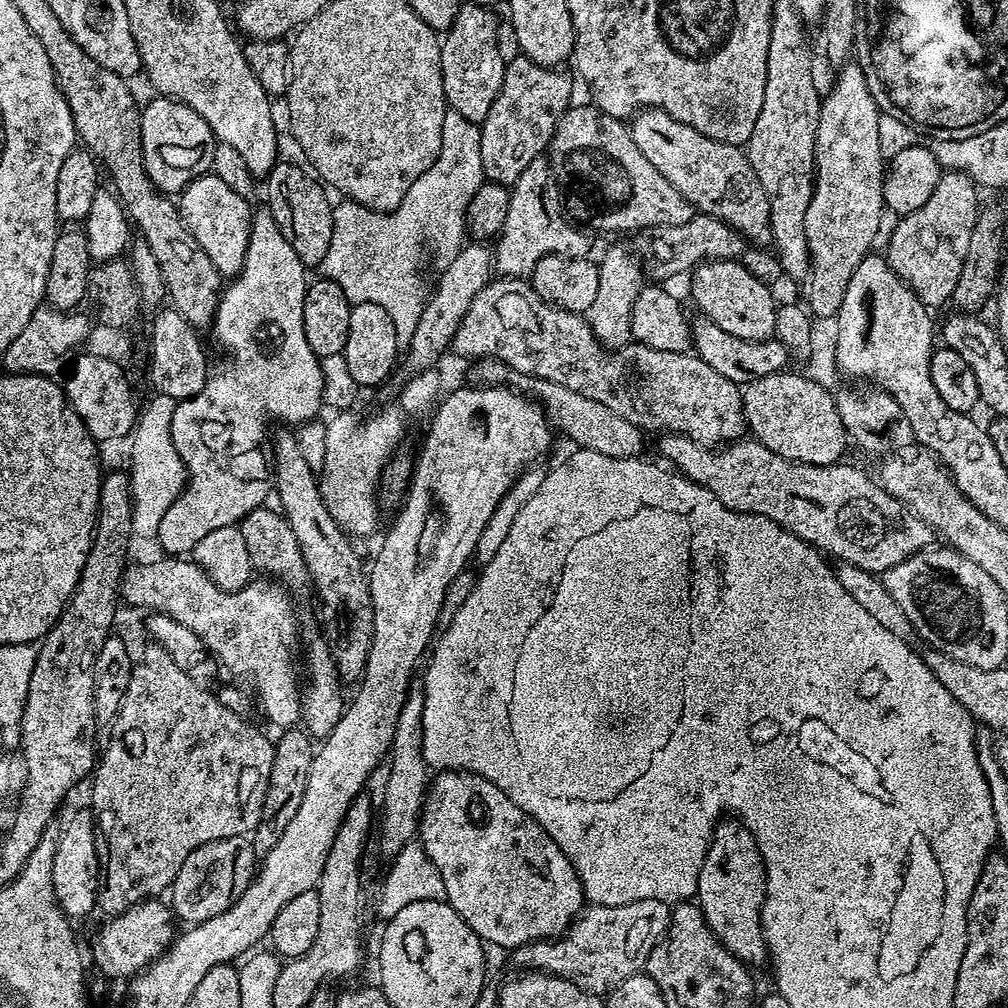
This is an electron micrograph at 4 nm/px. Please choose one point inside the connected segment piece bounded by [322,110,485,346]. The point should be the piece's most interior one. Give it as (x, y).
(379, 261)

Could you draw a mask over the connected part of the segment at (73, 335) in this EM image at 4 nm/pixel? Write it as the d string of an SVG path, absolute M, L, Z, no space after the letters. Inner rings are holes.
M47 306L34 310L34 314L30 314L30 322L26 322L18 338L14 338L14 342L10 342L2 353L3 371L14 376L55 377L55 372L69 363L70 357L77 351L75 348L87 338L92 328L93 321L88 321L82 313L80 310L59 312Z

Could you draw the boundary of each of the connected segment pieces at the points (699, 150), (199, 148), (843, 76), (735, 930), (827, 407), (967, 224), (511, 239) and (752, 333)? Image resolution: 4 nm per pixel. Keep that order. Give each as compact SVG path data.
M646 108L630 120L634 146L654 165L654 170L692 203L697 213L725 220L745 241L756 246L772 244L770 202L758 174L750 166L745 149L706 138L694 126L686 126L660 108Z
M157 95L140 113L140 141L144 166L150 182L158 191L165 194L179 194L197 176L205 175L211 169L216 135L206 126L206 122L177 100Z
M849 62L837 72L840 73L837 74L832 89L826 92L820 102L816 131L816 185L812 187L810 207L806 210L806 246L810 267L803 285L803 303L816 318L835 317L842 306L842 298L846 298L846 286L850 286L850 278L854 270L858 270L858 262L862 262L862 258L869 255L873 251L872 246L877 243L875 234L885 209L883 188L886 157L878 146L878 122L882 115L880 107L874 102L866 86L866 78L859 64Z
M724 818L712 832L712 845L706 862L698 874L695 899L710 930L738 959L749 966L765 963L766 945L760 925L760 911L766 894L764 859L756 845L754 834L736 818Z
M792 371L758 378L743 389L747 431L766 450L774 450L774 454L787 460L814 466L841 463L845 459L844 447L849 447L850 441L838 414L835 395L818 381Z
M945 171L929 201L913 213L901 215L896 228L886 240L888 264L900 275L901 280L906 281L916 291L916 296L929 309L936 310L939 304L947 305L954 294L954 286L958 286L958 274L962 274L962 262L966 262L966 250L970 250L970 234L974 234L976 213L982 207L982 200L976 197L976 192L978 193L978 186L968 173Z
M547 159L530 162L522 174L510 186L510 210L506 210L506 222L495 241L494 268L504 278L531 277L534 266L547 256L583 256L589 255L592 244L584 232L568 224L564 212L560 209L558 181L552 174L552 166Z
M709 260L706 264L696 265L691 273L692 296L696 299L696 304L701 308L703 315L716 323L726 334L734 338L746 338L747 340L770 340L776 335L774 330L774 318L778 307L778 300L772 297L773 289L767 284L763 284L750 270L746 270L735 260Z

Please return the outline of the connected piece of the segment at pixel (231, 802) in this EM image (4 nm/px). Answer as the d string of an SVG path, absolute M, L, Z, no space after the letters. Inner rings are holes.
M159 646L151 647L145 650L144 657L133 667L121 708L110 725L112 733L109 734L105 744L103 741L102 751L90 776L93 784L91 809L95 816L95 831L102 841L102 883L98 889L98 908L100 912L101 910L108 912L104 914L124 912L144 900L159 897L161 895L159 892L167 893L172 887L182 862L186 862L186 858L190 858L190 854L198 850L198 846L206 842L214 842L218 838L248 836L252 833L260 821L262 802L266 798L266 786L270 782L270 766L274 766L274 744L271 739L267 740L254 725L247 724L234 709L227 708L214 693L207 692L199 684L199 679L179 668L174 658L166 654L166 650L162 650Z

